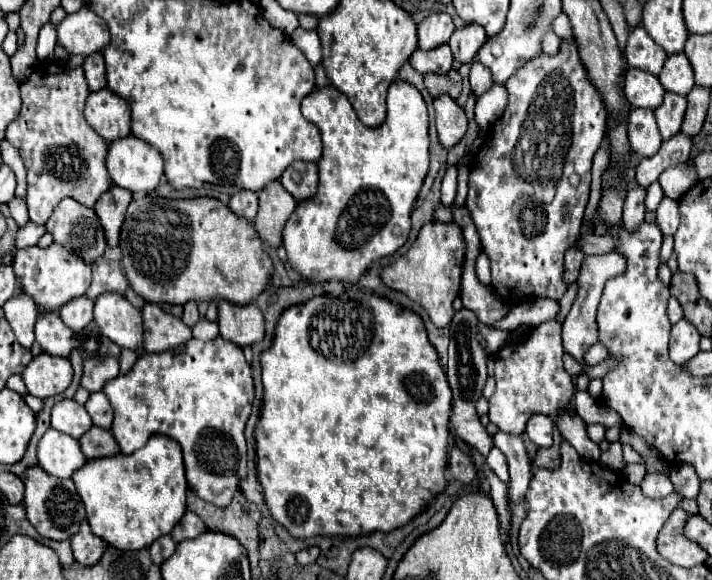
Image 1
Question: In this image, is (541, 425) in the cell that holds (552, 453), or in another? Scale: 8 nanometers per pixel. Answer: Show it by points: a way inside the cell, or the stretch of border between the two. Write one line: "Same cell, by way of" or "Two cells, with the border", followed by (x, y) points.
Two cells, with the border (540, 448), (548, 449), (553, 444), (553, 433), (556, 428)

